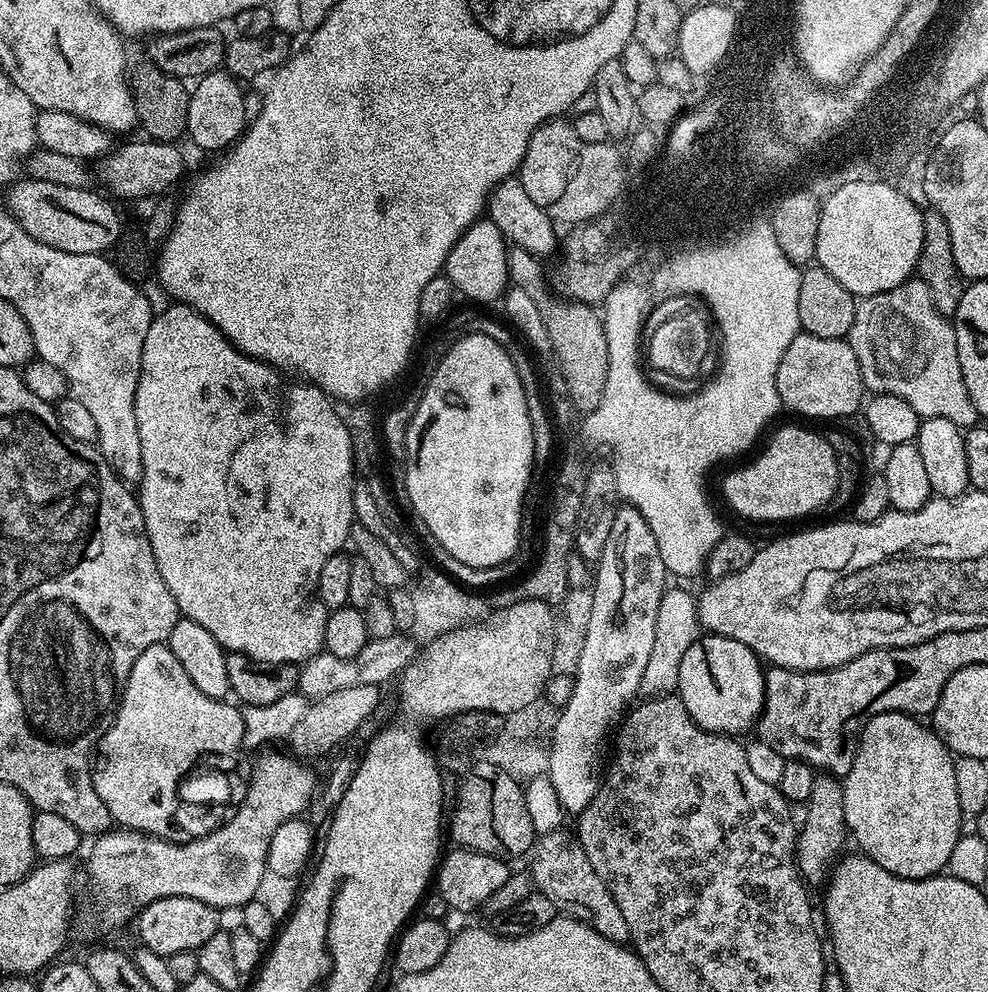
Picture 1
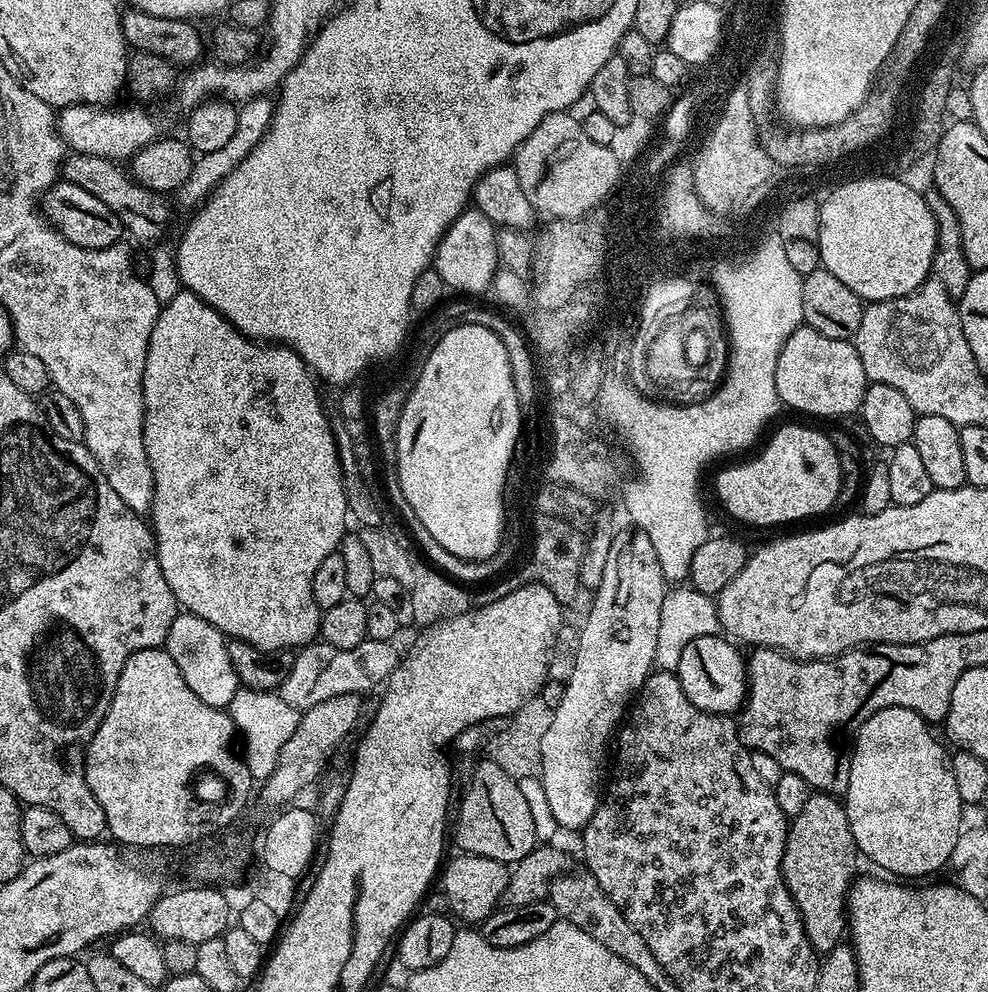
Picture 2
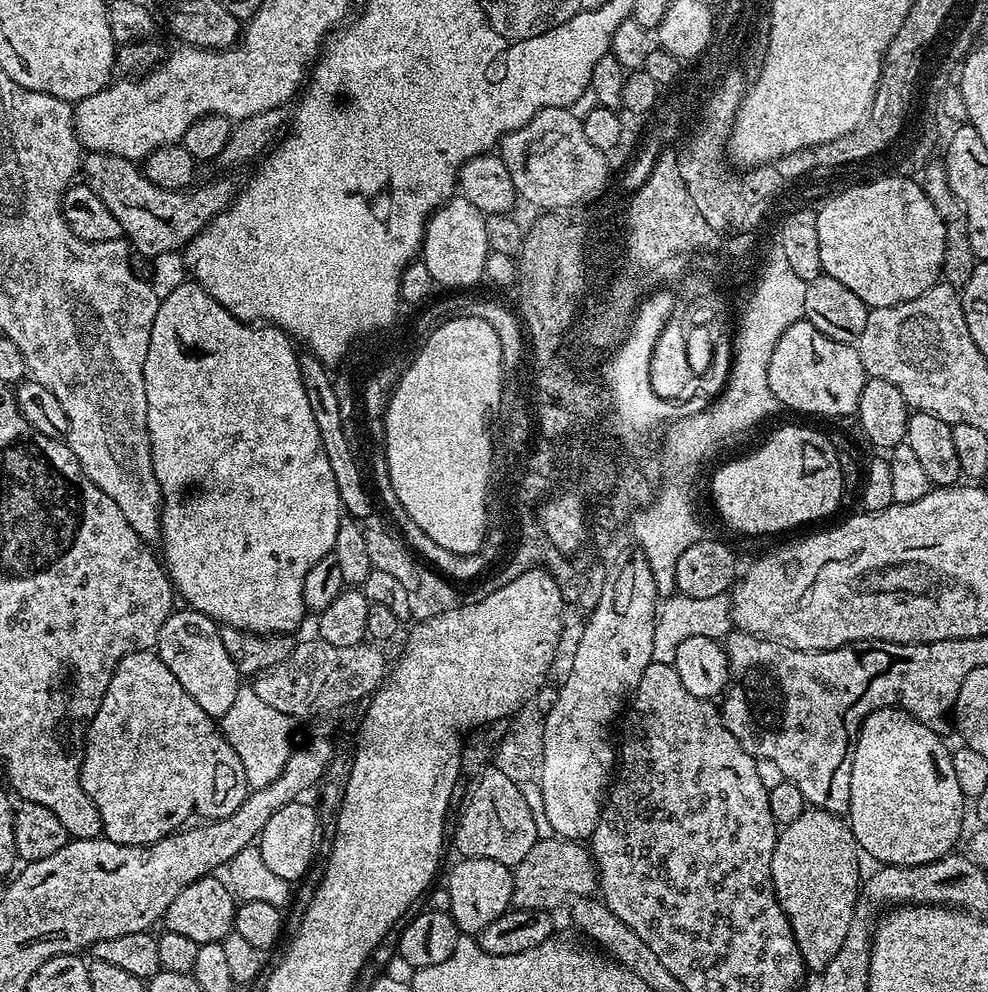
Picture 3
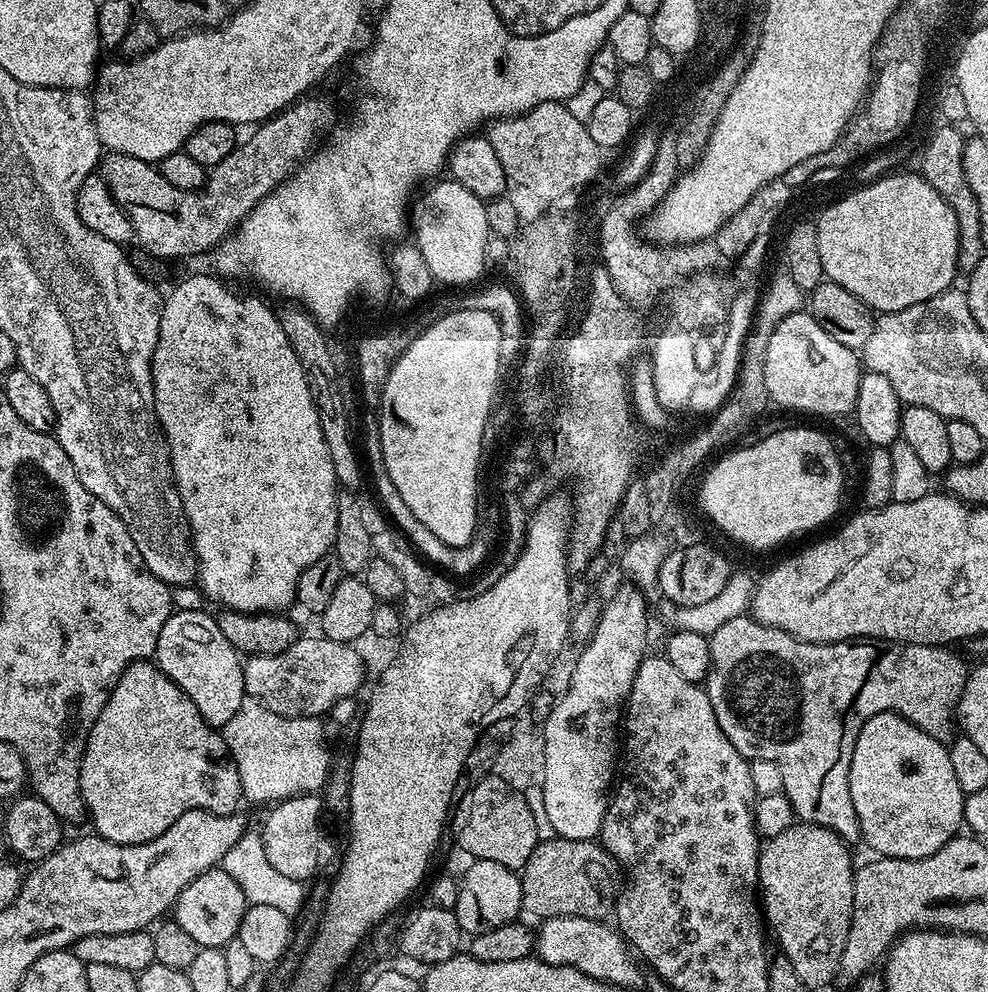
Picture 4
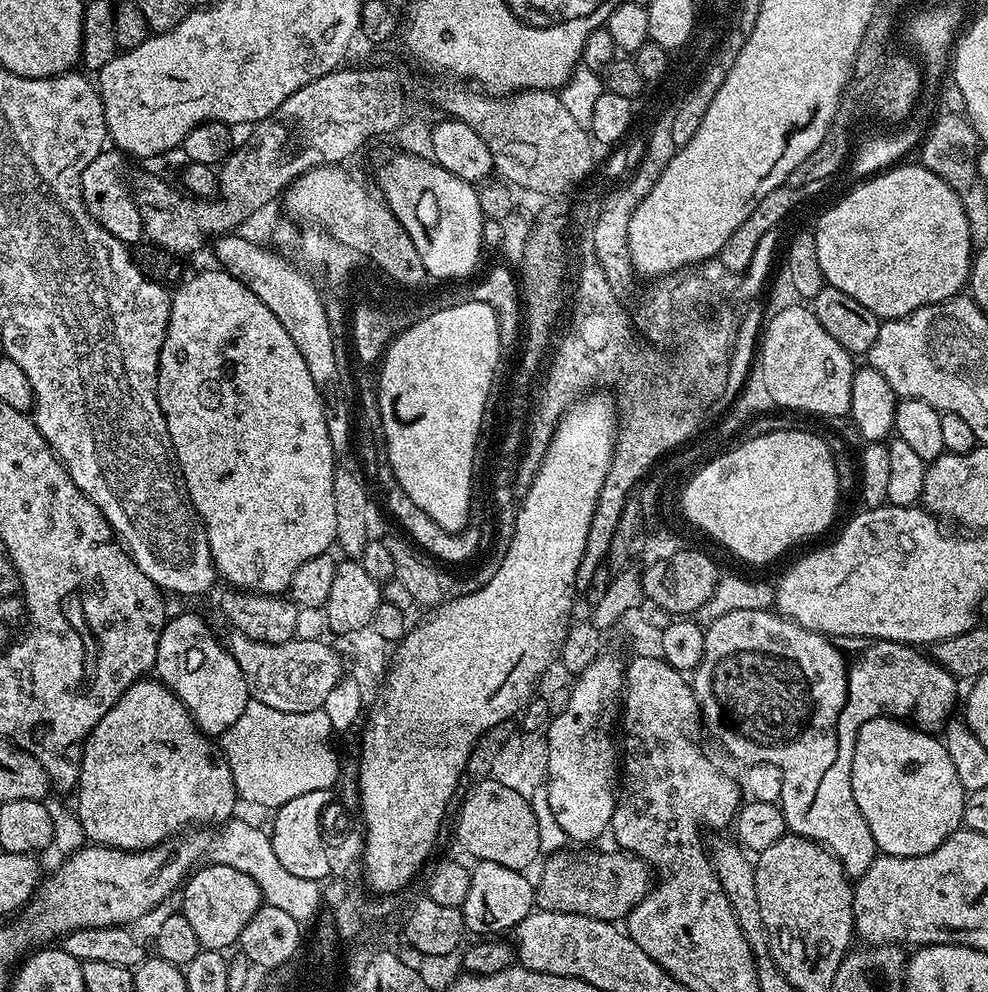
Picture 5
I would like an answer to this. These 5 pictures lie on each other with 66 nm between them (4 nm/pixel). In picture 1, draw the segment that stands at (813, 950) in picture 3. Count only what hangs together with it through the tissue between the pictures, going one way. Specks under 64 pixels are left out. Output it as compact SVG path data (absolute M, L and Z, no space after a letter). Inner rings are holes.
M817 774L814 786L810 790L810 798L806 802L807 808L804 824L802 820L796 838L796 867L800 869L801 876L809 885L823 885L830 865L845 851L843 850L844 836L846 840L843 783L837 777Z

